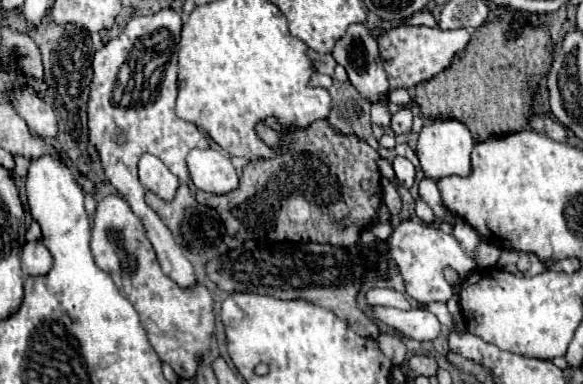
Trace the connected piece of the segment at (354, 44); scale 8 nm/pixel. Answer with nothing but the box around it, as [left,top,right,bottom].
[332,23,388,101]

